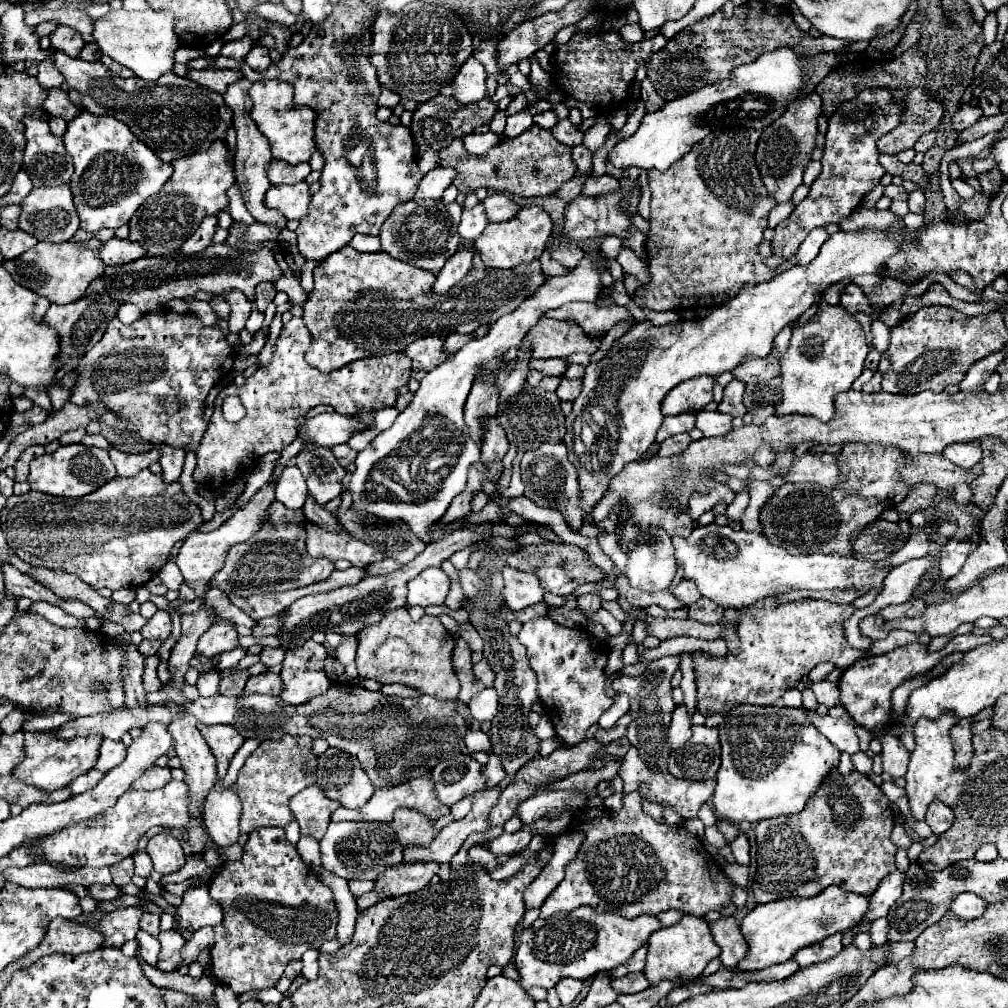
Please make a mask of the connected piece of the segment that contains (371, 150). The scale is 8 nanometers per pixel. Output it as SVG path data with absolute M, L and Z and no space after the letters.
M342 4L334 6L334 12L320 24L314 24L310 34L302 40L298 48L286 48L278 62L272 62L266 74L254 72L246 60L232 60L224 56L208 58L208 68L236 68L240 70L250 82L262 78L278 78L290 82L294 86L294 104L310 106L316 110L316 148L324 156L324 168L320 176L320 190L312 196L308 214L300 220L296 234L298 234L298 250L304 258L324 260L324 256L340 250L346 246L354 234L380 234L380 226L392 214L398 204L404 204L412 198L416 184L422 178L422 172L416 164L414 156L414 140L408 128L392 126L390 122L380 122L376 118L378 110L378 96L380 84L376 80L376 70L368 60L370 52L370 30L372 20L376 18L376 10L368 6L348 8Z

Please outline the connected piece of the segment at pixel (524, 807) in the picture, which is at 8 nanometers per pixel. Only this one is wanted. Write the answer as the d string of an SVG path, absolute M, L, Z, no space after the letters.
M572 790L544 792L520 802L516 808L516 816L522 820L524 826L530 826L550 810L562 810L564 806L572 806L574 810L578 810L584 804L586 804L586 796L580 792L572 792Z

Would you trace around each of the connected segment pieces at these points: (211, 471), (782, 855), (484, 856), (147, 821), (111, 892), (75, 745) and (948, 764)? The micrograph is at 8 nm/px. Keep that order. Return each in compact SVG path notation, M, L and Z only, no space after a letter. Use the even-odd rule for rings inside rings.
M292 318L284 324L278 336L272 362L264 368L258 368L254 376L248 378L242 386L230 384L222 388L214 402L214 414L210 418L208 430L204 432L202 442L196 450L196 484L208 490L228 488L236 480L236 476L240 476L254 464L254 460L268 452L280 452L284 446L288 446L296 438L298 418L306 416L318 404L328 404L338 414L346 416L394 406L396 388L406 386L410 378L412 368L404 352L354 360L342 368L336 368L334 372L320 372L312 368L304 358L310 348L310 340L312 336L304 326L304 320ZM226 396L238 396L242 402L246 402L246 416L236 424L230 424L222 418L220 406Z
M834 768L818 790L808 798L808 804L802 812L792 816L778 816L770 820L760 820L756 824L756 876L752 884L752 892L758 904L766 904L780 898L790 896L816 896L824 888L836 884L848 892L870 896L880 880L896 870L894 854L896 846L890 840L890 832L894 826L894 816L890 810L890 800L886 794L870 782L868 776L860 772L852 772L842 776L838 768Z
M472 846L472 848L468 850L468 856L470 856L472 862L482 864L488 872L500 868L500 860L498 860L490 850L486 850L486 848L482 848L482 846Z
M180 780L168 782L168 786L160 790L128 790L118 802L104 810L100 816L92 820L84 820L84 824L74 824L72 828L62 828L44 840L34 840L28 844L40 846L42 854L50 862L62 862L68 866L112 866L126 856L136 852L138 840L152 826L168 826L170 830L188 830L190 826L190 798L188 786Z
M92 884L92 886L88 886L86 890L88 890L88 894L90 894L96 902L100 902L100 900L112 900L112 898L120 896L120 890L118 890L116 886L100 886L100 884Z
M26 732L26 758L12 770L22 782L52 792L68 786L76 776L90 770L96 762L96 752L100 748L100 736L76 738L76 740L56 740L52 732Z
M940 716L938 720L918 720L914 730L915 749L910 754L906 772L906 796L910 804L910 812L916 820L924 820L926 808L932 802L942 802L946 806L954 806L960 802L964 784L966 784L966 768L956 768L954 764L954 746L950 738L950 728L958 722L956 716ZM910 780L910 794L908 794Z

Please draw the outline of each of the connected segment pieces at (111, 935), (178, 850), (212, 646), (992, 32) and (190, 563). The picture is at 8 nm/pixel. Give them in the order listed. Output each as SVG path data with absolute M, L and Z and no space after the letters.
M142 898L142 902L138 906L128 906L128 908L118 908L114 912L102 914L102 918L96 922L94 930L98 930L104 936L104 944L102 946L112 946L112 948L120 948L124 942L134 940L136 932L138 932L138 922L142 918L142 914L146 912L146 904L150 904L150 898Z
M160 832L150 838L146 844L146 852L154 862L154 870L160 874L178 872L184 866L184 852L180 840L170 832Z
M220 622L216 626L210 626L208 632L200 636L200 648L196 648L198 656L212 658L224 650L232 650L238 646L238 634L232 626L232 622Z
M988 14L984 24L982 24L982 30L984 30L984 44L992 44L996 40L996 14Z
M266 484L244 506L240 506L238 512L232 514L220 528L216 528L214 532L192 532L192 536L188 536L184 540L184 544L178 550L176 564L178 564L178 568L180 568L180 572L182 572L184 580L186 580L186 584L196 592L194 604L180 606L184 612L196 612L200 608L202 594L208 590L208 580L224 566L224 558L226 558L228 548L232 544L238 544L238 542L248 540L260 528L260 524L262 524L262 520L266 516L266 508L272 502L274 502L274 484Z

